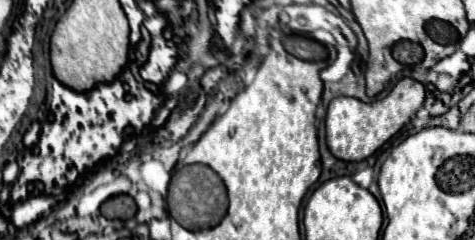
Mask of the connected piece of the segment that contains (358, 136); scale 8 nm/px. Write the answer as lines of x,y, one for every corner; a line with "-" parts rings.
401,78
395,88
383,98
373,102
361,102
357,98
349,96
337,96
331,100
327,108
327,146
333,152
333,156
357,162
369,158
373,152
377,152
391,136
395,136
423,106
425,102
425,86
413,78

